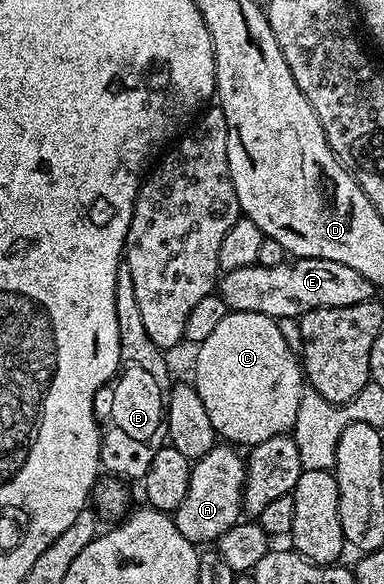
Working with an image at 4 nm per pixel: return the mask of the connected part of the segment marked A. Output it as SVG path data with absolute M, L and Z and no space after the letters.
M216 443L204 457L192 464L189 479L189 495L185 495L185 503L174 511L175 526L185 539L189 539L197 547L207 547L218 542L225 531L240 524L243 513L243 484L247 478L245 457L238 448L227 443Z

